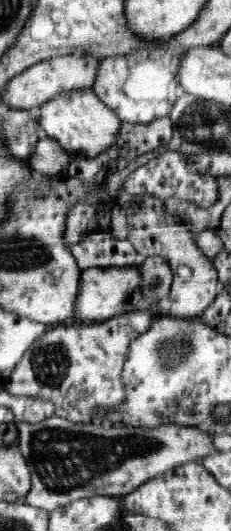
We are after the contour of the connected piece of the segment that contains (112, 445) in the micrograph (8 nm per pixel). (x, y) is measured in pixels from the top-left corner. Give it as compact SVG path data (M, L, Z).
M52 416L40 423L17 422L17 427L19 439L16 444L27 458L27 463L31 468L31 491L21 503L44 509L50 513L71 502L85 498L122 497L140 488L145 482L174 470L175 467L192 461L202 461L215 450L213 435L201 426L179 426L168 423L166 426L152 429L142 429L136 426L108 427L100 423L76 423Z

